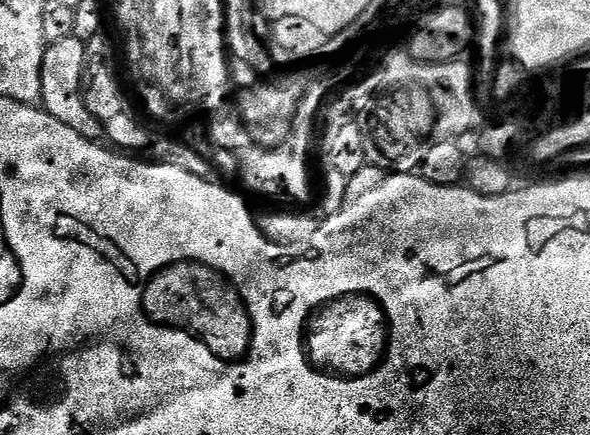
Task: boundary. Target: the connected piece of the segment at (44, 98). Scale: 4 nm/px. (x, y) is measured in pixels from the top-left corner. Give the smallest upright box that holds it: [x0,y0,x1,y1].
[40,34,105,141]

